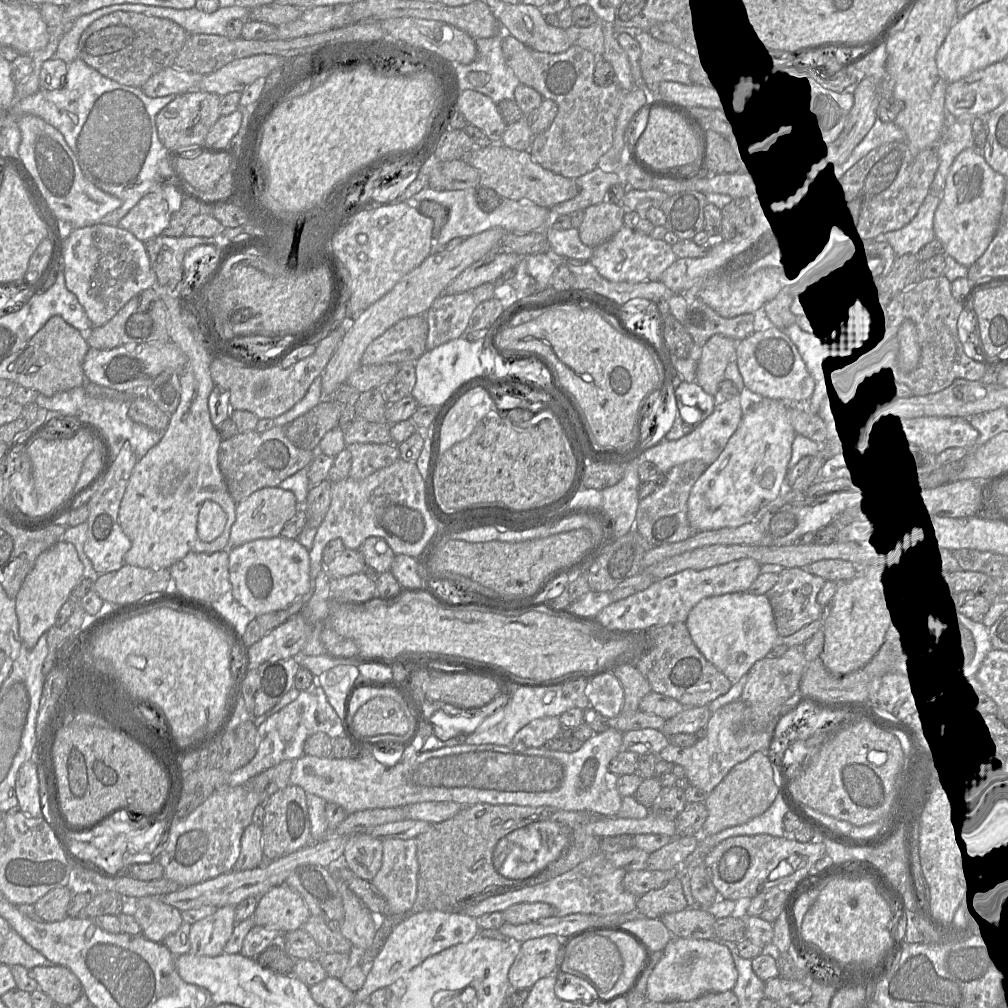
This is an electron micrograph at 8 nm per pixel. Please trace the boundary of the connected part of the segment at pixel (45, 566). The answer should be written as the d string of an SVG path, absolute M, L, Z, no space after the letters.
M59 541L38 556L15 598L19 635L29 649L33 649L42 634L55 625L60 608L84 577L83 571L84 566L72 543Z

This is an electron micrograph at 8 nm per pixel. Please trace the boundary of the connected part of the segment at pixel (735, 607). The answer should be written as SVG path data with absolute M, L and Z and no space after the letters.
M750 590L702 599L689 612L686 626L699 651L718 670L725 674L732 684L737 683L743 675L747 675L755 662L771 652L779 636L768 592L766 594L754 594Z

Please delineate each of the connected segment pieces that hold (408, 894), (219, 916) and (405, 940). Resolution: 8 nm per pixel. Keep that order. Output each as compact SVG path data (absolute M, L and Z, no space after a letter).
M386 839L382 866L371 881L385 897L388 914L408 912L417 896L417 845L414 839Z
M221 906L190 927L190 953L197 956L218 956L230 938L234 926L235 907Z
M431 910L411 915L398 924L384 945L374 954L368 965L364 985L355 992L353 1004L367 1001L374 991L390 987L392 983L428 957L457 944L469 942L478 936L479 932L480 927L476 918L464 913Z

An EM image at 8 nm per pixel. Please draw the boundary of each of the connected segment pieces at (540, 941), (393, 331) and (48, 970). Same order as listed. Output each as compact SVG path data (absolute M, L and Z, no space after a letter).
M546 935L539 938L533 938L533 939L529 939L524 942L521 942L519 953L517 954L508 974L511 988L512 989L522 989L522 988L531 989L532 986L539 979L555 974L559 968L560 953L565 943L564 940L567 942L570 942L570 939L567 939L567 938L561 939L556 935Z
M426 314L404 318L367 346L361 363L379 365L415 362L427 350L427 335Z
M36 966L29 970L29 974L55 1004L70 1006L82 994L80 980L65 966Z

